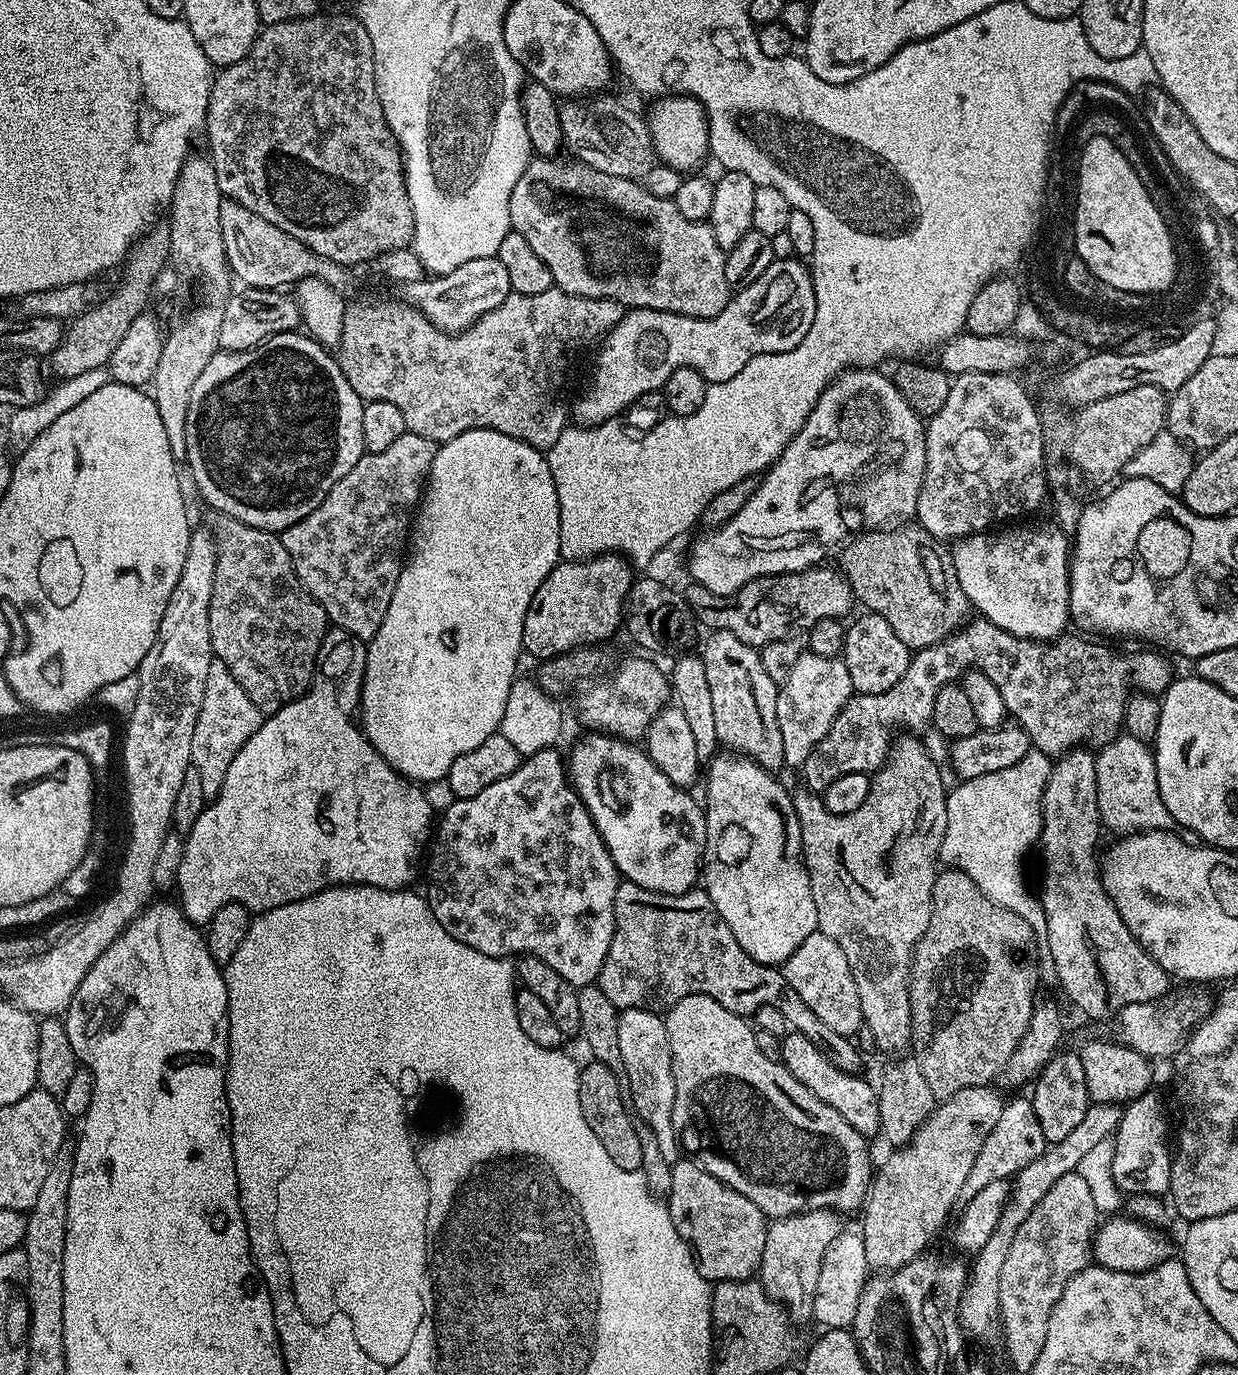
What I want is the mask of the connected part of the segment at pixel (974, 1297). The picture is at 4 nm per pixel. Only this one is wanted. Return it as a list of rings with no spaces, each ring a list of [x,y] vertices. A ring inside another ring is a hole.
[[[1089,1103],[1082,1122],[1078,1122],[1078,1126],[1074,1126],[1074,1130],[1070,1130],[1070,1134],[1066,1134],[1062,1142],[1048,1144],[1042,1155],[1034,1158],[1034,1162],[1030,1162],[1022,1171],[1016,1173],[1008,1190],[1006,1206],[1002,1206],[1002,1214],[998,1214],[998,1226],[994,1226],[986,1246],[982,1246],[982,1250],[975,1253],[976,1262],[971,1264],[964,1290],[960,1293],[958,1319],[961,1329],[969,1337],[984,1336],[992,1327],[995,1329],[1000,1323],[998,1278],[1002,1278],[1002,1266],[1006,1263],[1006,1254],[1010,1254],[1014,1237],[1018,1235],[1018,1226],[1022,1226],[1022,1222],[1030,1218],[1030,1210],[1034,1210],[1034,1206],[1038,1206],[1038,1202],[1046,1198],[1050,1186],[1054,1186],[1058,1178],[1066,1178],[1066,1174],[1075,1172],[1078,1162],[1082,1162],[1082,1157],[1095,1144],[1109,1139],[1115,1133],[1120,1124],[1121,1111],[1119,1104]]]

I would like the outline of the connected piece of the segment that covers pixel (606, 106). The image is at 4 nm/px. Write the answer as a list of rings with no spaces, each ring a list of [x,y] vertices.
[[[592,94],[587,98],[568,98],[559,105],[561,132],[564,135],[563,147],[572,152],[577,161],[594,170],[602,170],[602,174],[614,174],[618,178],[626,178],[637,182],[643,181],[646,174],[658,162],[656,147],[652,141],[652,130],[647,119],[644,120],[632,108],[627,108],[620,100],[608,94]]]

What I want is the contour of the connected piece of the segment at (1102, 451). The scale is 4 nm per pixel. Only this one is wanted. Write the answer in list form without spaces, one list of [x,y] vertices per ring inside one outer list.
[[[1134,386],[1134,390],[1110,394],[1110,398],[1102,398],[1102,402],[1079,409],[1072,424],[1072,445],[1067,445],[1066,452],[1081,477],[1104,485],[1115,481],[1123,473],[1126,462],[1130,462],[1130,458],[1134,458],[1134,454],[1152,442],[1165,427],[1168,402],[1169,397],[1160,388]]]

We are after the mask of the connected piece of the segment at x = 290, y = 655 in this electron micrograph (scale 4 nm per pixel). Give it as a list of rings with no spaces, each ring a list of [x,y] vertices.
[[[216,512],[213,515],[210,531],[216,539],[216,569],[214,570],[214,590],[210,594],[210,642],[212,643],[213,657],[222,662],[226,662],[226,670],[238,678],[242,690],[265,714],[277,712],[282,706],[294,702],[298,697],[304,695],[312,687],[312,677],[316,670],[316,655],[320,649],[320,644],[324,640],[324,633],[329,631],[330,621],[326,610],[315,598],[304,591],[303,584],[296,576],[296,571],[292,568],[290,554],[286,554],[286,546],[282,546],[279,535],[275,532],[267,532],[261,528],[250,526],[241,520],[235,520],[232,516],[227,516],[225,512]]]

